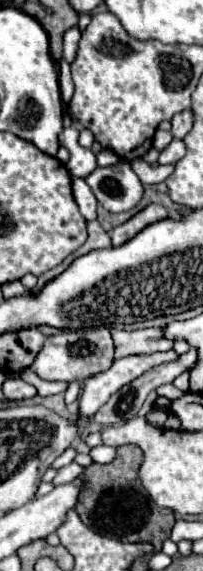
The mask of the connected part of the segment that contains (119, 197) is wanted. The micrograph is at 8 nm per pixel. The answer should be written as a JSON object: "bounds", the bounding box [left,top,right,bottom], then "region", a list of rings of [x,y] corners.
{"bounds":[85,161,143,213],"region":[[[119,161],[111,167],[97,167],[85,177],[97,201],[111,213],[133,209],[143,197],[143,185],[133,173],[129,161]]]}

